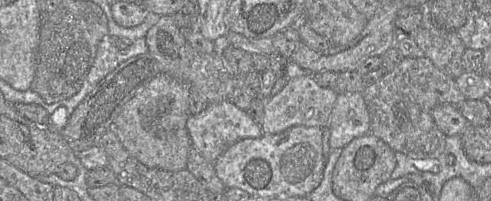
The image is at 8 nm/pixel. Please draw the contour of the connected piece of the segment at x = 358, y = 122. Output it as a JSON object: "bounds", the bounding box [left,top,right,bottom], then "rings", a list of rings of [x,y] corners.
{"bounds":[327,94,370,150],"rings":[[[338,94],[327,128],[332,150],[342,149],[353,139],[370,133],[370,114],[363,94]]]}

